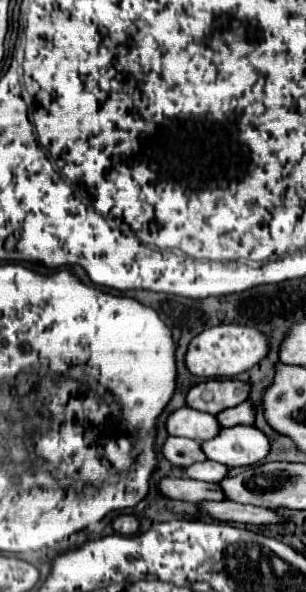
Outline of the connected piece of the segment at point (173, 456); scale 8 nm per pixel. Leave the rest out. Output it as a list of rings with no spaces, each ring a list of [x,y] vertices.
[[[172,435],[166,437],[160,451],[176,467],[190,465],[190,463],[206,459],[204,453],[200,453],[200,443],[192,441],[192,439],[184,439],[184,437],[172,437]]]

